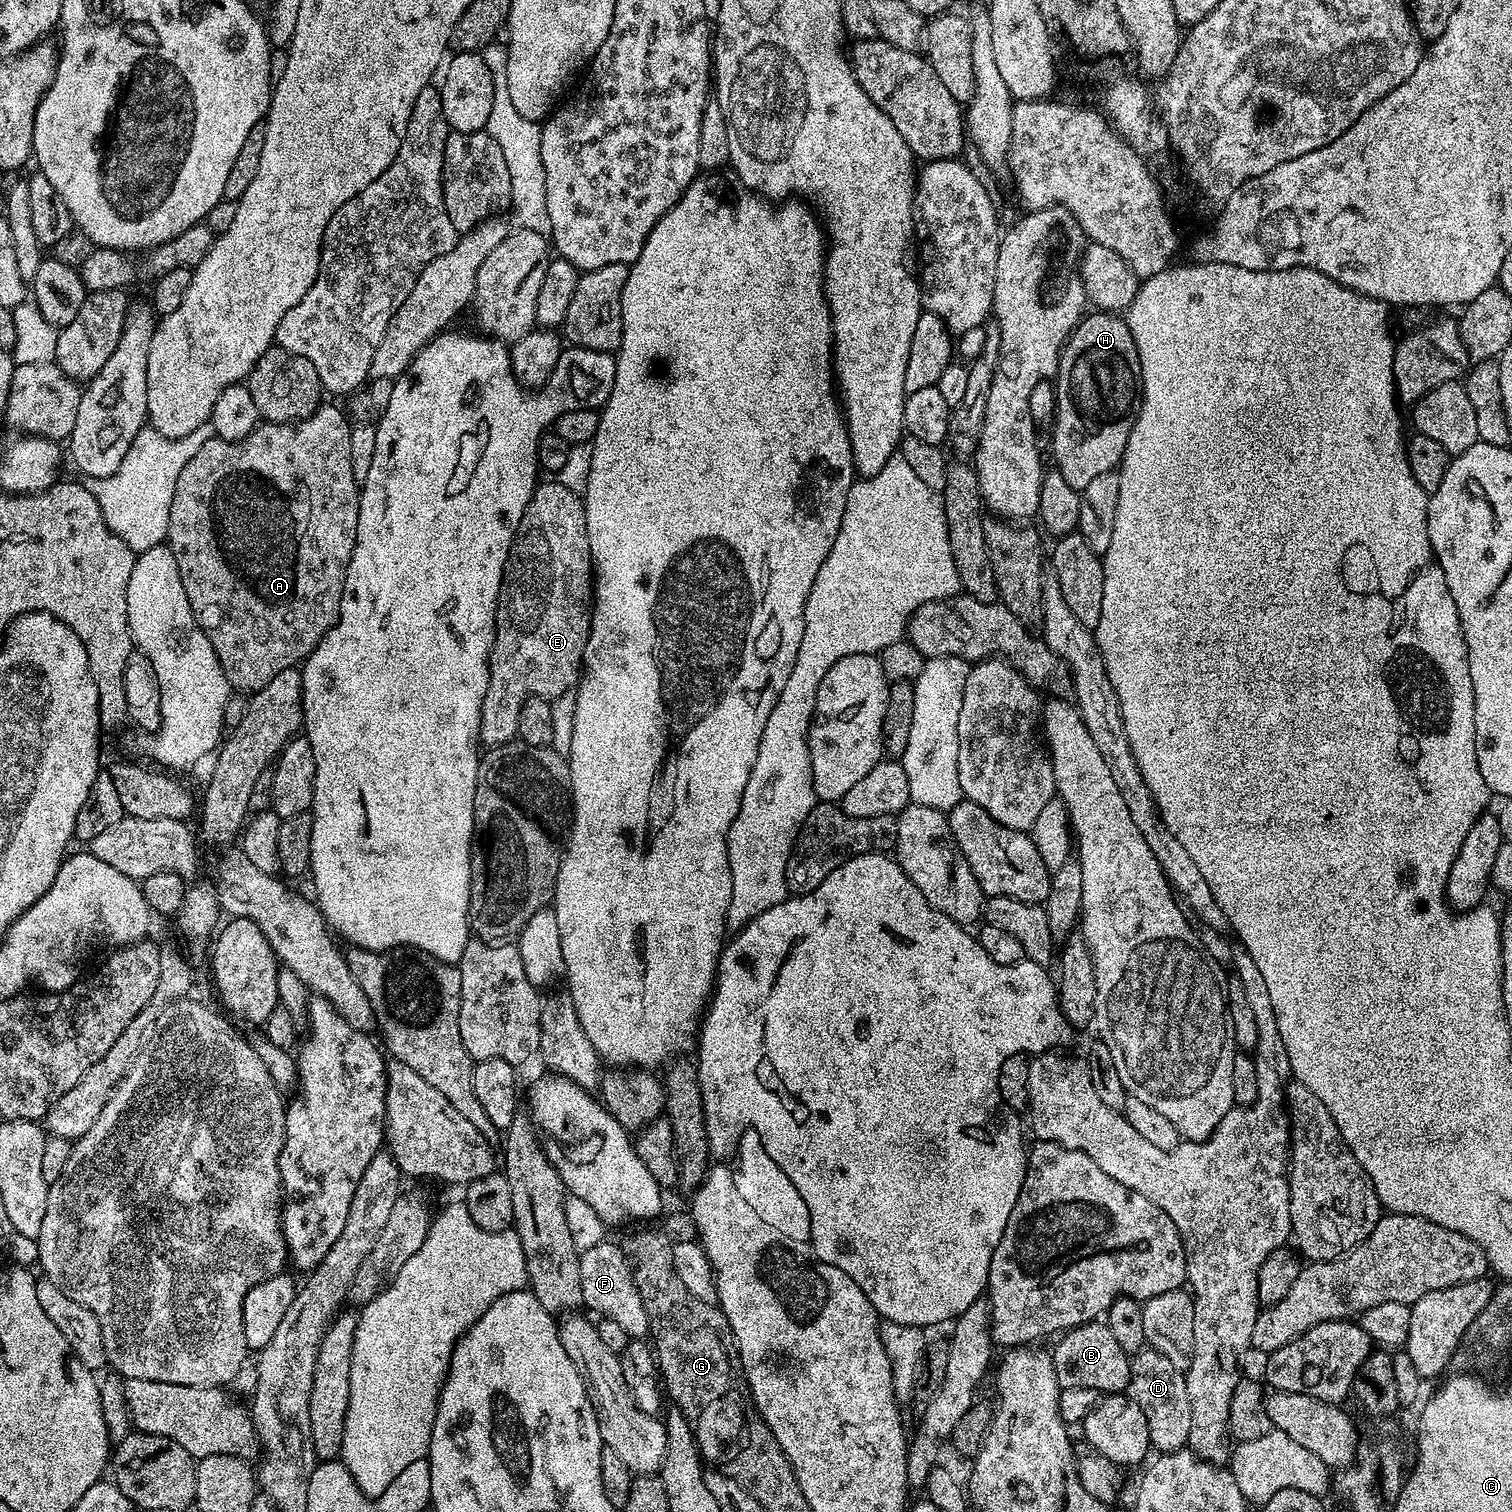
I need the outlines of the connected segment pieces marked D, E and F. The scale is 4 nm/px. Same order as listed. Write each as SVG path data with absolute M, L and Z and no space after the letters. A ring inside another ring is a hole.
M1147 1346L1131 1353L1130 1383L1126 1392L1146 1414L1150 1445L1157 1453L1179 1452L1187 1445L1190 1433L1189 1395L1186 1394L1185 1373L1176 1368L1158 1350Z
M537 483L534 494L526 506L526 510L520 519L520 525L516 536L512 539L512 548L508 552L508 561L504 567L504 577L500 583L500 597L496 603L496 633L492 643L492 652L488 656L488 685L486 686L486 698L482 698L482 710L480 711L480 740L488 743L488 746L508 746L511 740L517 739L518 714L525 700L531 696L541 696L543 700L553 701L563 692L571 692L575 689L582 671L584 651L592 625L592 602L594 599L594 573L592 571L592 555L590 554L590 538L586 534L586 510L579 491L571 492L564 484Z
M605 1240L598 1246L592 1246L590 1250L580 1253L579 1274L583 1307L587 1311L596 1312L595 1315L601 1319L617 1322L629 1339L643 1339L649 1335L649 1316L642 1305L641 1295L634 1286L632 1269L617 1243L612 1244L610 1240Z

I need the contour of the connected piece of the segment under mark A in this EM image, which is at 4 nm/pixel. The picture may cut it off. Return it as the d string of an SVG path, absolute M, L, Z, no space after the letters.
M328 402L321 403L316 412L305 420L293 424L261 423L246 438L241 440L222 440L214 438L186 462L182 474L178 474L178 486L174 486L174 502L170 502L170 522L166 541L178 562L178 574L182 574L182 586L186 586L186 598L190 598L190 610L200 629L210 638L220 669L226 674L229 689L240 694L257 692L274 674L295 668L318 646L318 642L336 624L340 617L340 603L344 593L346 574L350 558L354 554L358 534L358 514L360 513L361 485L350 470L350 423L343 407L335 408Z

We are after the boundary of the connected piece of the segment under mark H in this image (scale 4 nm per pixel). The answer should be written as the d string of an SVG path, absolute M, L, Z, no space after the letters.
M1092 310L1087 313L1077 324L1068 343L1064 345L1060 354L1060 366L1054 377L1054 387L1056 390L1056 410L1054 419L1051 421L1052 427L1052 456L1056 459L1054 464L1055 471L1062 474L1062 478L1066 478L1066 482L1070 482L1070 486L1074 486L1077 490L1083 490L1086 486L1090 486L1090 481L1098 478L1102 474L1113 471L1119 465L1120 460L1124 456L1126 450L1126 442L1130 436L1132 423L1136 420L1136 410L1140 406L1140 363L1138 362L1138 346L1134 346L1134 334L1130 334L1130 326L1127 319L1123 315L1115 312L1102 312Z

